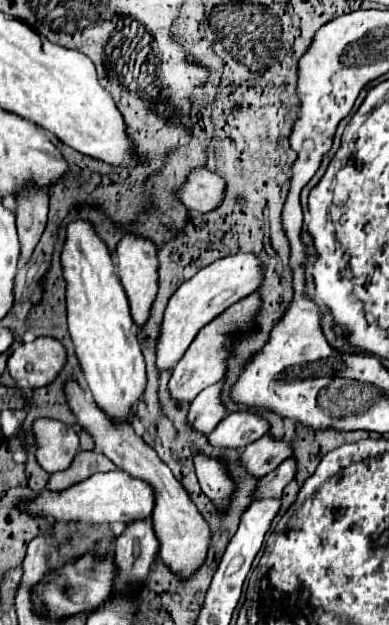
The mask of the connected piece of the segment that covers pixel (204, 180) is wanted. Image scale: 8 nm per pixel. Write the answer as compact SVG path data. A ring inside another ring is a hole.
M193 169L189 173L189 179L175 191L177 199L183 201L187 209L195 209L201 213L215 209L221 203L223 193L225 181L207 169Z

